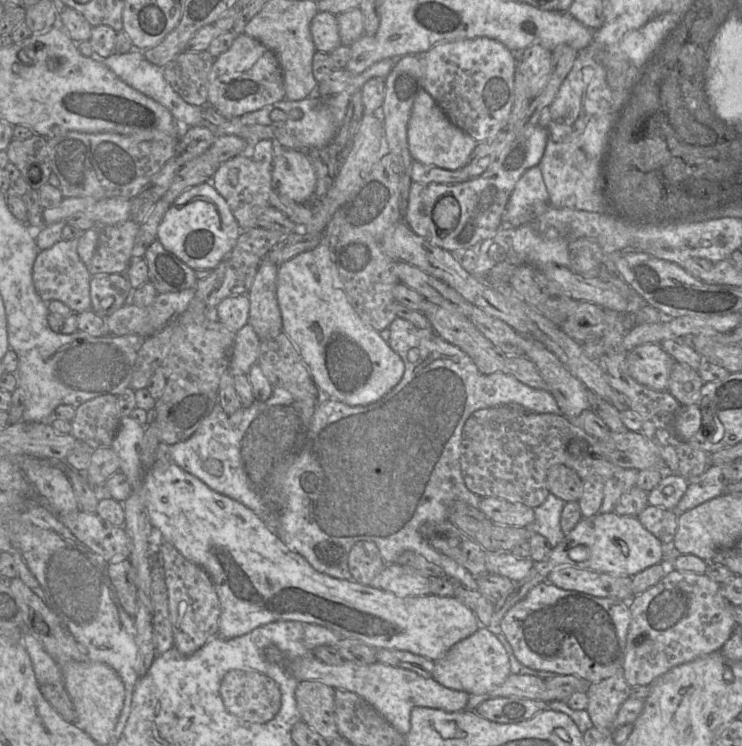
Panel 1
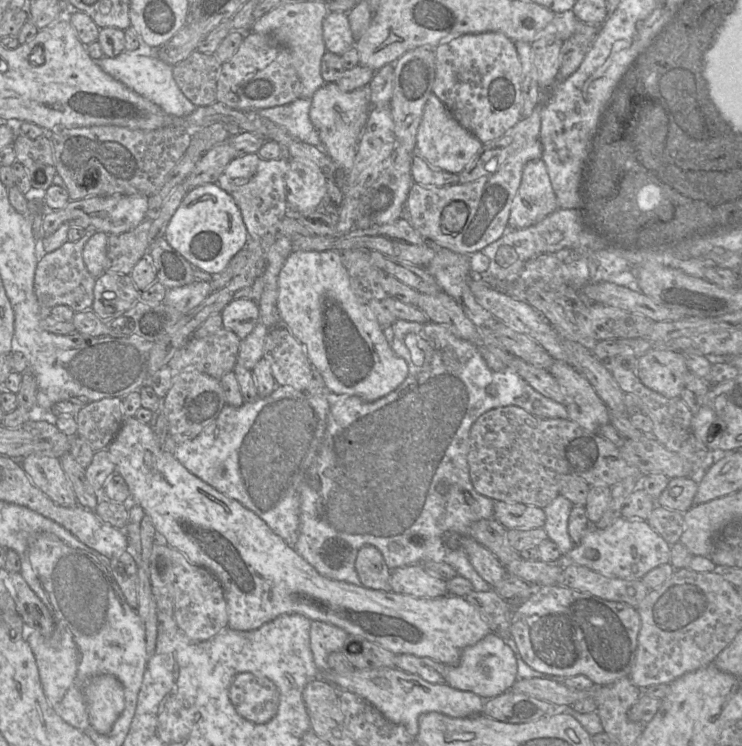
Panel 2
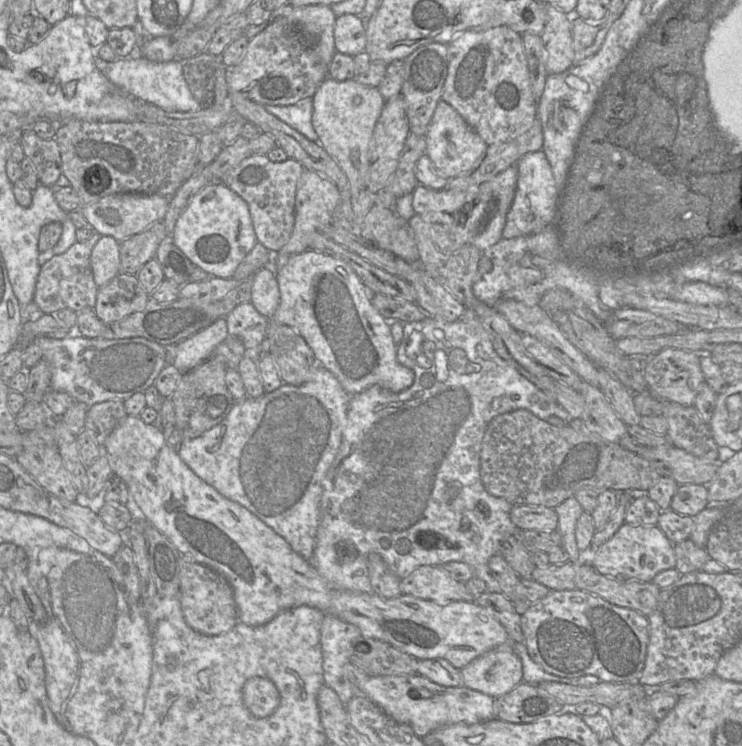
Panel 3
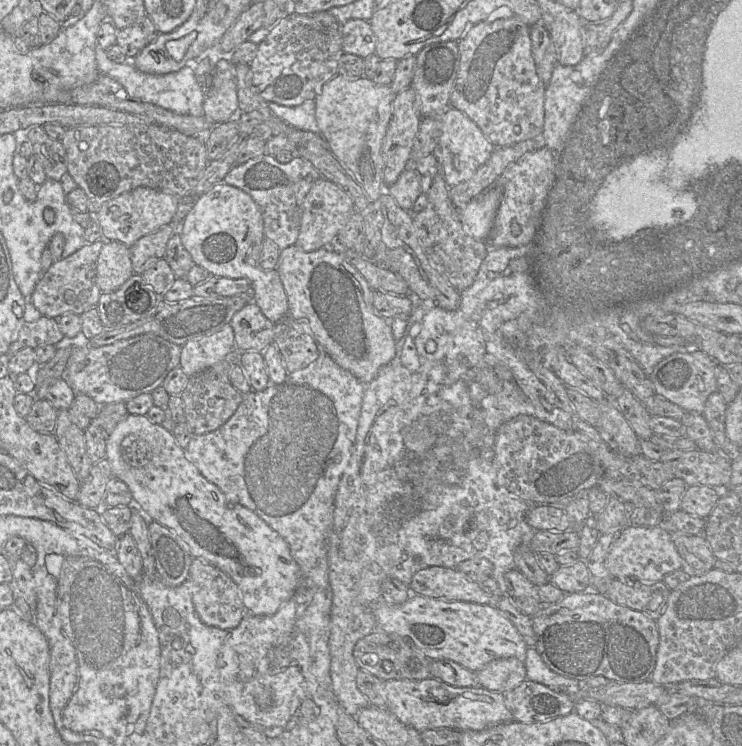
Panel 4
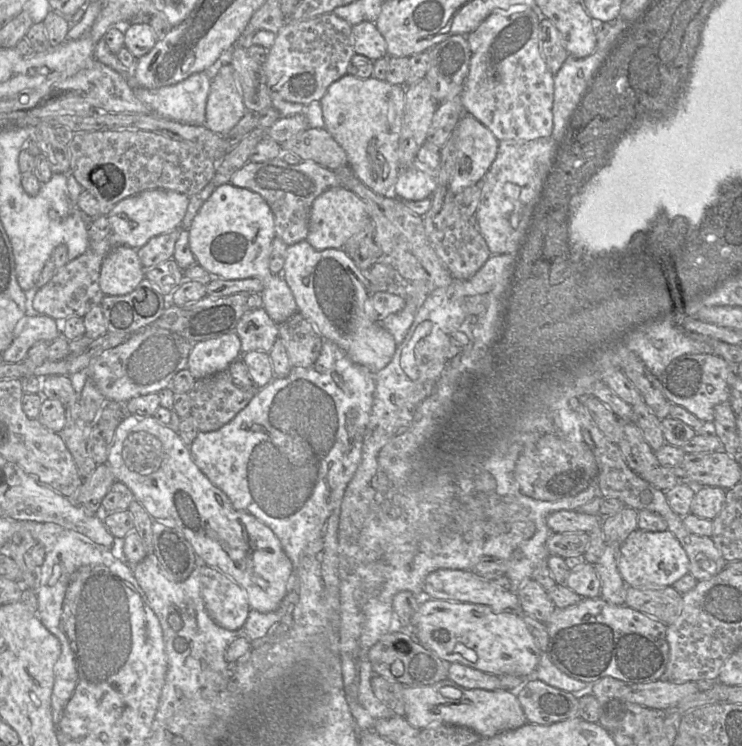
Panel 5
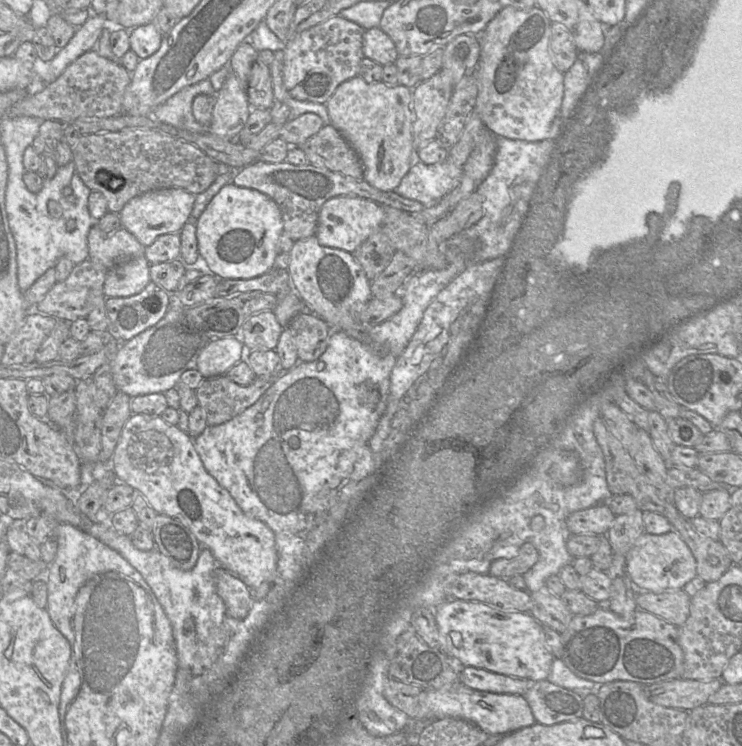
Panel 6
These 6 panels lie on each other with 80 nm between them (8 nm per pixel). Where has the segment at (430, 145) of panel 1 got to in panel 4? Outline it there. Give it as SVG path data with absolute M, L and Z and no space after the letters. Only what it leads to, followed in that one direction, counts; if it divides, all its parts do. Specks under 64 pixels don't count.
M449 106L441 116L442 134L434 150L439 171L444 176L448 188L469 180L489 159L495 149L477 124L462 111Z

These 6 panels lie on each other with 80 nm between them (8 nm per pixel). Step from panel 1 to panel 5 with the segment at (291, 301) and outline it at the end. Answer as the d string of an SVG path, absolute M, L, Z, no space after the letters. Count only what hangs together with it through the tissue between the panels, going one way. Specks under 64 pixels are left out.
M301 241L287 247L282 277L289 286L297 304L298 313L315 327L324 340L336 343L354 362L377 373L392 359L397 344L393 335L383 328L380 322L371 317L370 296L372 285L363 271L355 264L343 249L314 249L307 241Z

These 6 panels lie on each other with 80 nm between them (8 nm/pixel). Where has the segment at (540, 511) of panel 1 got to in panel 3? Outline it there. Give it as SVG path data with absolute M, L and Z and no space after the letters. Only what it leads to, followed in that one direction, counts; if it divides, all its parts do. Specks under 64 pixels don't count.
M570 497L554 508L558 516L558 526L556 531L561 535L562 548L568 553L570 561L581 563L582 552L576 545L575 528L576 522L583 513L583 508L579 502Z

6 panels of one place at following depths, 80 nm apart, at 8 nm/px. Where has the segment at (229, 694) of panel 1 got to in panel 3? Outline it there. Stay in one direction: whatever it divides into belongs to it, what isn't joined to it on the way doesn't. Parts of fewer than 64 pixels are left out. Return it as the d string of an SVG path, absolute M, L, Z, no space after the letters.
M263 677L249 678L243 686L242 694L244 705L257 718L273 714L280 702L274 683Z

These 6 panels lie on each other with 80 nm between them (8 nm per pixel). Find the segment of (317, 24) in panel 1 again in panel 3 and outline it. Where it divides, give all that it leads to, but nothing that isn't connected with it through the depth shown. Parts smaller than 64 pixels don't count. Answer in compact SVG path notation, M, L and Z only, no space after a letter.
M350 14L336 17L334 44L336 52L352 57L365 52L366 21L359 16Z

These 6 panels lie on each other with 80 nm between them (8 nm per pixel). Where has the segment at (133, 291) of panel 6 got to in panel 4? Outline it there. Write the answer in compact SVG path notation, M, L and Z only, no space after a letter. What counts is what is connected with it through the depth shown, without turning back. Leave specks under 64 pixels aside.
M105 240L96 265L96 280L101 292L117 290L133 274L129 247L118 241Z

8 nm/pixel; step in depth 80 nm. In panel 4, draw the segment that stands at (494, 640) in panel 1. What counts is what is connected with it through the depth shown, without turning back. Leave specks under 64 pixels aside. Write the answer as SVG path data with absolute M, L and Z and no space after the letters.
M515 657L493 660L475 674L478 686L500 693L513 690L527 680L524 663Z

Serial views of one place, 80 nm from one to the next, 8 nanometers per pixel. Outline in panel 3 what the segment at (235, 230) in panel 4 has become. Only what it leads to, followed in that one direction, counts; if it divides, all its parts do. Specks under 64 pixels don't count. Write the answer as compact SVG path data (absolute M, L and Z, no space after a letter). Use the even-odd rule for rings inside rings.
M211 182L189 202L172 233L175 245L193 265L212 277L233 278L243 258L257 243L248 204L221 182ZM262 268L253 275L251 302L255 309L268 320L272 320L280 301L276 273Z

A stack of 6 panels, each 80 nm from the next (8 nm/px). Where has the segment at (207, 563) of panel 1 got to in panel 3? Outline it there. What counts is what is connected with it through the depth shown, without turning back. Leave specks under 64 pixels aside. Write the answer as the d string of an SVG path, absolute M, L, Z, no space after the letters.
M125 416L106 439L104 453L111 462L114 476L127 484L130 495L149 524L163 533L182 556L213 569L229 583L238 610L238 622L259 626L281 611L302 605L311 606L354 624L361 630L362 636L387 642L416 659L445 659L458 670L498 646L511 643L505 628L493 613L474 601L434 602L405 594L387 599L375 593L334 587L311 562L296 553L282 536L245 507L227 499L198 477L178 453L169 448L164 433L152 423L145 423L139 416Z

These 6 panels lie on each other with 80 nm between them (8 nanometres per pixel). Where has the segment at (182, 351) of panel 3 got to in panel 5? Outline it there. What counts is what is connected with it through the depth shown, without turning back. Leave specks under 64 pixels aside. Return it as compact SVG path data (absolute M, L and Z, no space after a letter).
M235 332L228 333L196 342L188 357L187 369L196 379L204 378L227 370L241 355L240 338Z

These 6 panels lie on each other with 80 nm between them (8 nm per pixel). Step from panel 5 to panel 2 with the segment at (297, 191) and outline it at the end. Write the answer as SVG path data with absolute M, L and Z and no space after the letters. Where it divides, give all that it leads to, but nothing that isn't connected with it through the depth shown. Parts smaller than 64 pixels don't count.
M257 153L236 156L218 178L217 184L232 196L239 207L249 238L259 240L266 234L279 235L279 223L287 215L286 173L289 158L265 160Z

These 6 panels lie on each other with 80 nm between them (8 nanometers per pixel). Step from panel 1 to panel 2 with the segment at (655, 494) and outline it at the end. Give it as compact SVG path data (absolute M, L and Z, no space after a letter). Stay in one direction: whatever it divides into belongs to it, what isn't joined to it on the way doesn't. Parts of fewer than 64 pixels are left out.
M689 477L671 478L660 494L656 505L684 513L693 506L698 483Z

